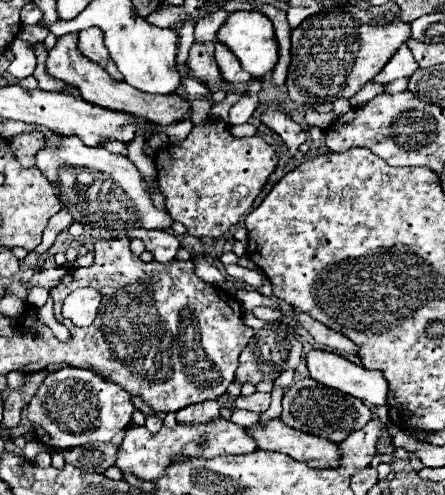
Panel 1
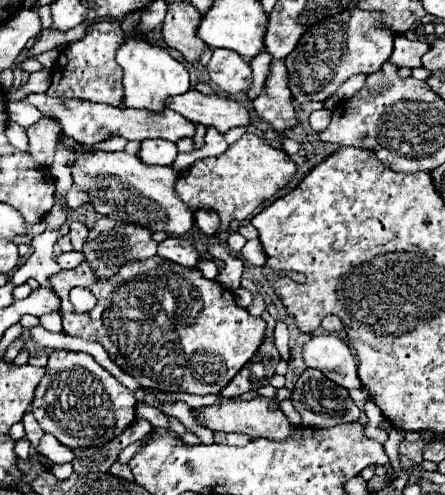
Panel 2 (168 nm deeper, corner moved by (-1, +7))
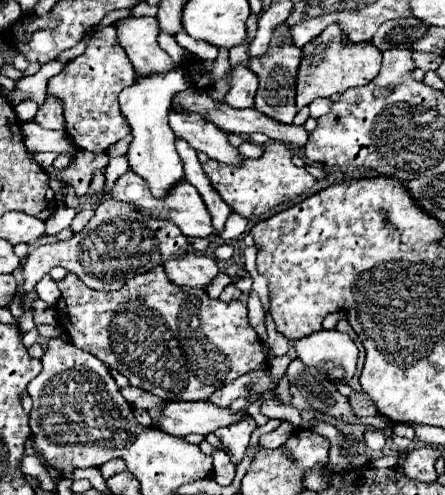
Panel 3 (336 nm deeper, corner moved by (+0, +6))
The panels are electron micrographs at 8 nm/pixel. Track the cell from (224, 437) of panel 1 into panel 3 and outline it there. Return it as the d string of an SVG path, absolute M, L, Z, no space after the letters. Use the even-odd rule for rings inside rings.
M248 416L244 422L238 422L236 426L226 426L216 430L214 434L220 438L220 442L226 448L226 454L230 456L230 460L238 466L246 454L248 442L250 442L250 434L256 428L256 422L252 416Z

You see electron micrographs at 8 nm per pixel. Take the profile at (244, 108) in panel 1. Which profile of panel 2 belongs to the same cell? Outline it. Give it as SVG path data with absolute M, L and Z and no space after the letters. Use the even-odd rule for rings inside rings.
M265 49L257 57L253 57L249 61L249 65L253 69L253 87L247 91L247 101L253 101L263 91L265 77L269 75L269 63L271 63L271 57L269 57L269 53Z

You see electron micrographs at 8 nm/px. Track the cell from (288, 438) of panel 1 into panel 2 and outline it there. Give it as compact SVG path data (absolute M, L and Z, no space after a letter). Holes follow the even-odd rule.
M265 397L253 399L253 401L229 399L229 401L223 401L223 403L209 405L209 407L193 409L193 413L197 415L197 423L203 425L203 427L207 427L207 429L211 429L211 431L225 431L225 433L239 431L239 433L249 435L251 439L255 439L255 437L267 437L267 439L281 441L281 439L287 439L289 435L295 433L295 427L281 413L279 405L273 399L265 399Z

